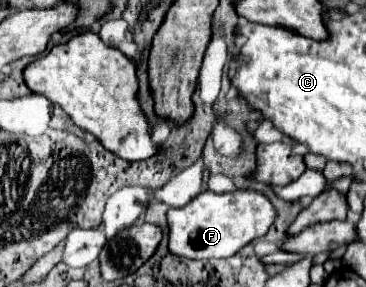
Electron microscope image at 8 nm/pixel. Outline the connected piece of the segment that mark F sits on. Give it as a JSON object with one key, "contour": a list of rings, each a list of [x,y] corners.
{"contour":[[[238,189],[232,193],[202,191],[186,207],[168,211],[170,239],[168,247],[174,255],[186,259],[216,259],[232,257],[244,245],[268,233],[276,219],[276,209],[264,193]]]}

